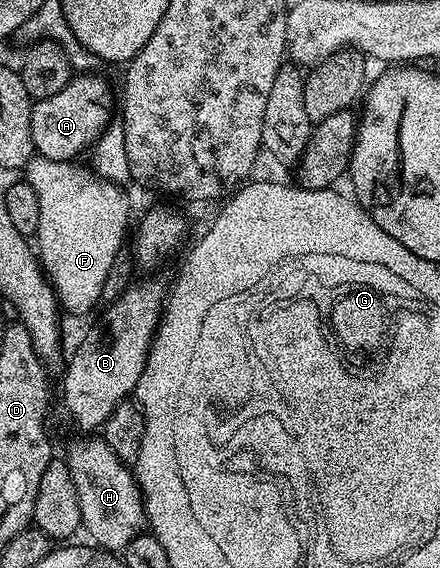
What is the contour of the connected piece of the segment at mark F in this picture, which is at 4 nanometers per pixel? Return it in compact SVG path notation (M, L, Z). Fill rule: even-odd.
M36 155L25 169L25 179L28 184L33 186L33 190L37 190L37 202L41 202L41 226L37 226L37 256L41 261L41 267L49 279L51 286L55 291L55 295L61 305L64 313L72 312L75 316L83 316L86 312L91 312L97 308L99 299L102 294L102 287L105 284L105 278L109 278L109 270L113 265L114 259L117 258L118 252L124 247L123 231L127 228L127 200L123 197L123 188L118 183L112 183L107 179L102 179L94 171L85 169L79 165L79 162L69 160L54 160L53 158L45 158Z

